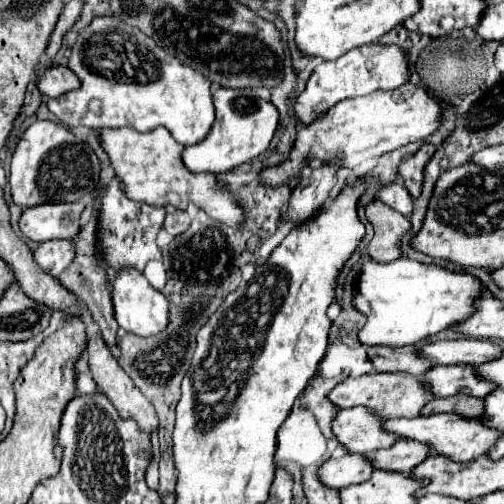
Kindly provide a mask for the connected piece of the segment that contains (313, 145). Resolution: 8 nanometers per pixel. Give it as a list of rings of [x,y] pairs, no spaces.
[[[411,82],[395,90],[375,90],[369,96],[343,100],[335,104],[325,118],[315,120],[305,128],[299,128],[289,158],[281,166],[265,170],[263,182],[267,186],[277,186],[287,178],[297,176],[301,170],[301,162],[305,158],[321,160],[321,162],[333,162],[339,158],[341,166],[361,175],[372,170],[377,159],[385,152],[397,150],[415,140],[423,140],[431,136],[435,130],[439,130],[441,124],[443,124],[441,104],[435,102],[435,98],[423,86]]]

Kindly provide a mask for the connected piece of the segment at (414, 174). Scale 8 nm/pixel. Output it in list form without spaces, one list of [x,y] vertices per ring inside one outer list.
[[[423,144],[419,148],[419,152],[415,156],[411,156],[407,162],[403,162],[399,166],[399,174],[405,182],[405,188],[409,190],[409,194],[417,200],[421,196],[421,188],[423,188],[423,172],[427,162],[433,158],[437,146],[433,144]]]

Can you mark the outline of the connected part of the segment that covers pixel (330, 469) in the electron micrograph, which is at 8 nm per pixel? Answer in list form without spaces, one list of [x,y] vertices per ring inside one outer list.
[[[347,454],[331,458],[319,468],[319,478],[331,488],[347,488],[361,484],[373,474],[373,464],[361,454]]]

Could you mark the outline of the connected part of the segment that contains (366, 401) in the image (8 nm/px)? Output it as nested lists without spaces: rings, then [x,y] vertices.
[[[369,372],[363,374],[359,378],[351,378],[347,376],[343,382],[339,382],[331,392],[329,392],[329,400],[337,406],[337,408],[353,408],[353,406],[367,406],[371,408],[375,414],[387,416],[387,418],[415,418],[419,416],[421,408],[433,400],[433,392],[427,390],[427,386],[423,386],[423,382],[419,382],[417,376],[407,374],[407,372]]]

